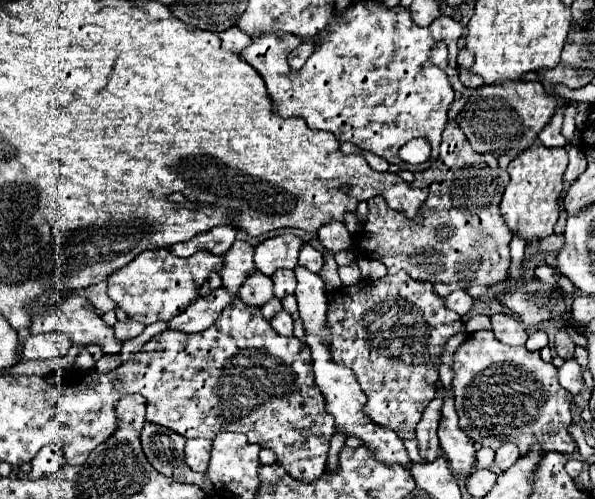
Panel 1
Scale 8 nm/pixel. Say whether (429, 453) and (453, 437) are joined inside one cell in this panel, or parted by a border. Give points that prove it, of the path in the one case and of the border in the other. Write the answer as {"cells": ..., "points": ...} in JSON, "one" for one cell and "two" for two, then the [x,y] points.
{"cells":"two","points":[[441,454],[437,429],[439,426],[439,421],[441,420],[441,409],[443,404],[444,390]]}

